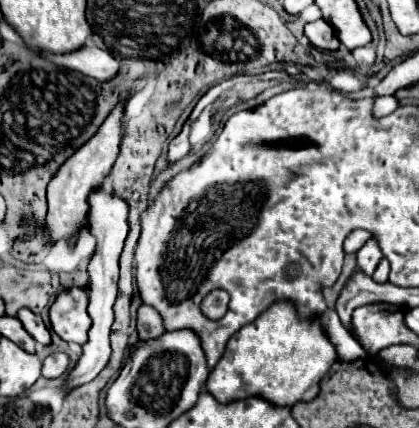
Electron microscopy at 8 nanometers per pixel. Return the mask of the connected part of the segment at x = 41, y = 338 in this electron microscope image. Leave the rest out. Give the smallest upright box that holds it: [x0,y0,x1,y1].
[16,308,50,346]

